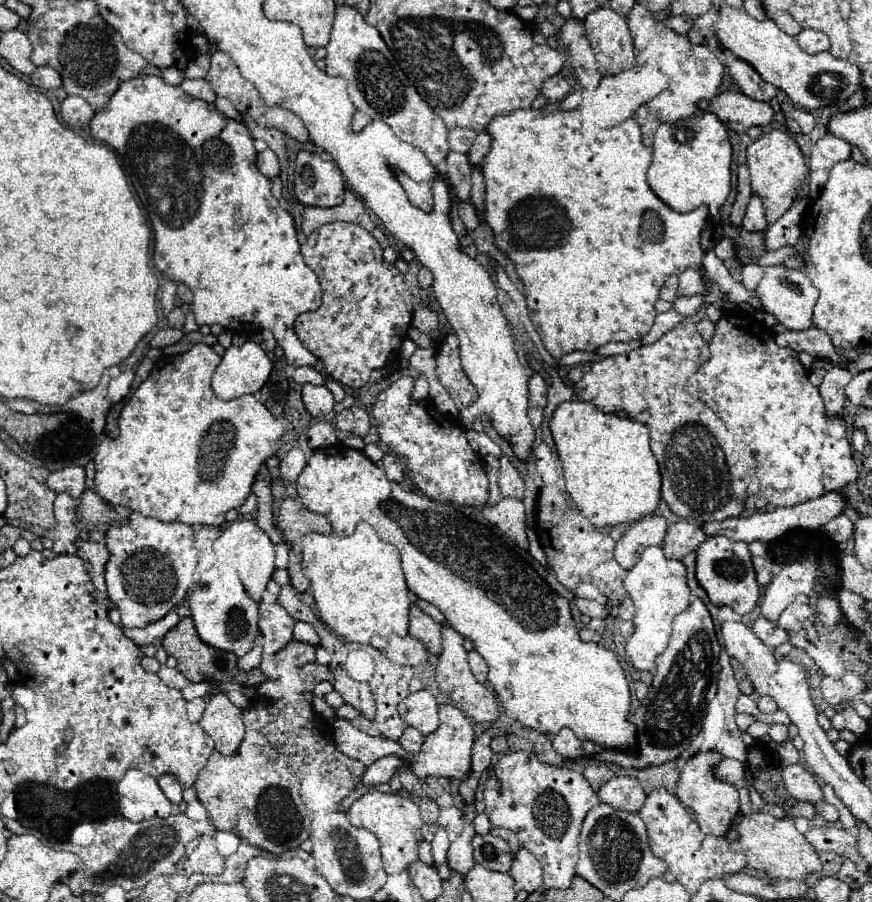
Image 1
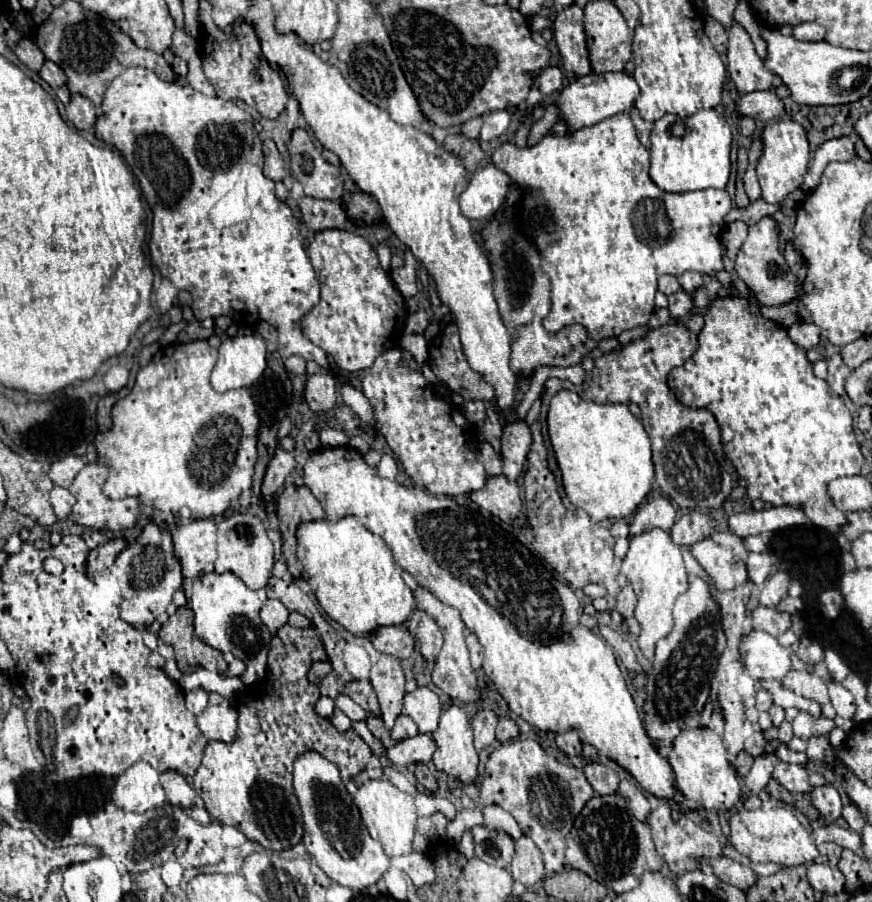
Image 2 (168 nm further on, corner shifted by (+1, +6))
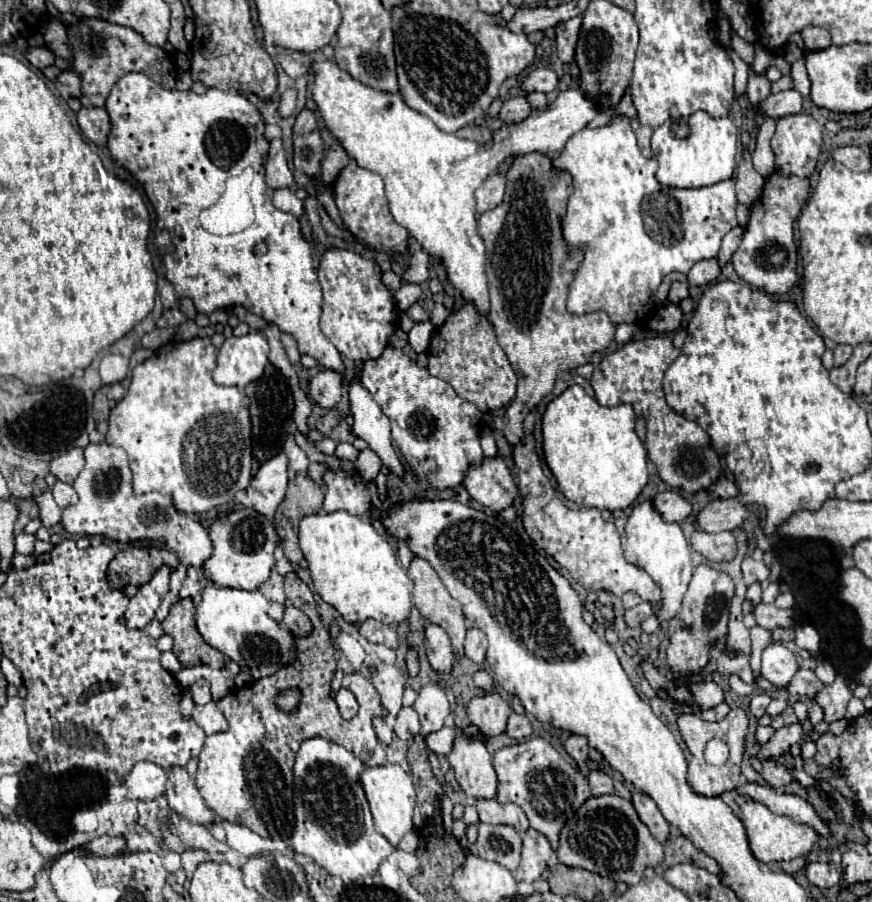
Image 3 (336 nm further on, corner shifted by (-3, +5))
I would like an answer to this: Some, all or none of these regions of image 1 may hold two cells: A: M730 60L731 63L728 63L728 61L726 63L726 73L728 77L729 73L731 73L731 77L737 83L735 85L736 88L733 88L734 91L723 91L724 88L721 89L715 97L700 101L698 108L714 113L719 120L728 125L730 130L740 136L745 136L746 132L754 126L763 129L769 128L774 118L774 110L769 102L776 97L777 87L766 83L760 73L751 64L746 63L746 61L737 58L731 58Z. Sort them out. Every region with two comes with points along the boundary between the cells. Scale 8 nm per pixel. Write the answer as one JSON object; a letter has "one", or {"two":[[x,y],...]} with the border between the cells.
{"A":{"two":[[736,88],[752,98],[768,102]]}}

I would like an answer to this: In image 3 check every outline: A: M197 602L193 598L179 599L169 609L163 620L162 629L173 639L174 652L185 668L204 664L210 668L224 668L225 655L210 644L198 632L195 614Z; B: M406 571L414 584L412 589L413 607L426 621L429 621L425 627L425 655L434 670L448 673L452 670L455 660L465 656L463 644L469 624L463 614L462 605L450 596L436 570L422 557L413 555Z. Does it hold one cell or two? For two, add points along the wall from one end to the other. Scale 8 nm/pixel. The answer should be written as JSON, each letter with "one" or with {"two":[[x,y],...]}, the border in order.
{"A":"one","B":{"two":[[429,623],[437,624],[447,634],[456,658]]}}

